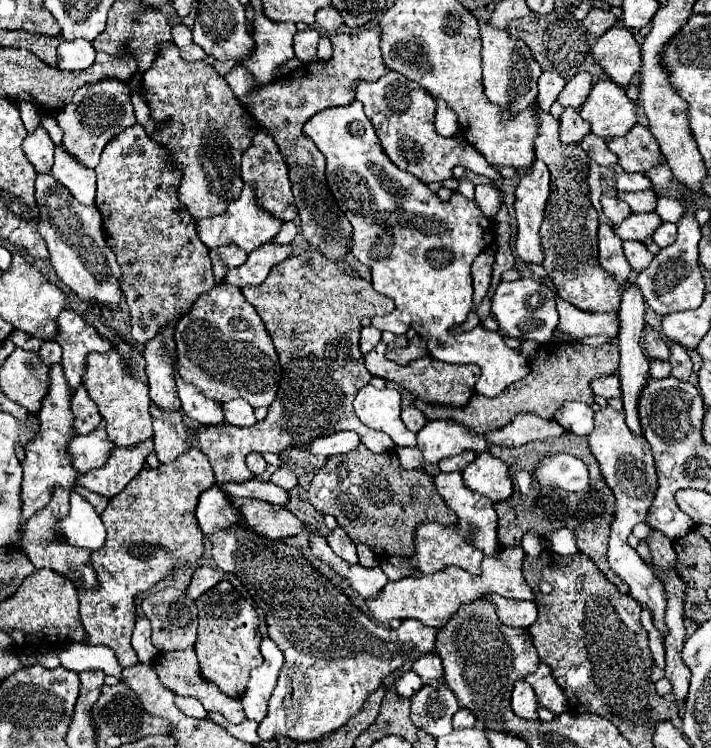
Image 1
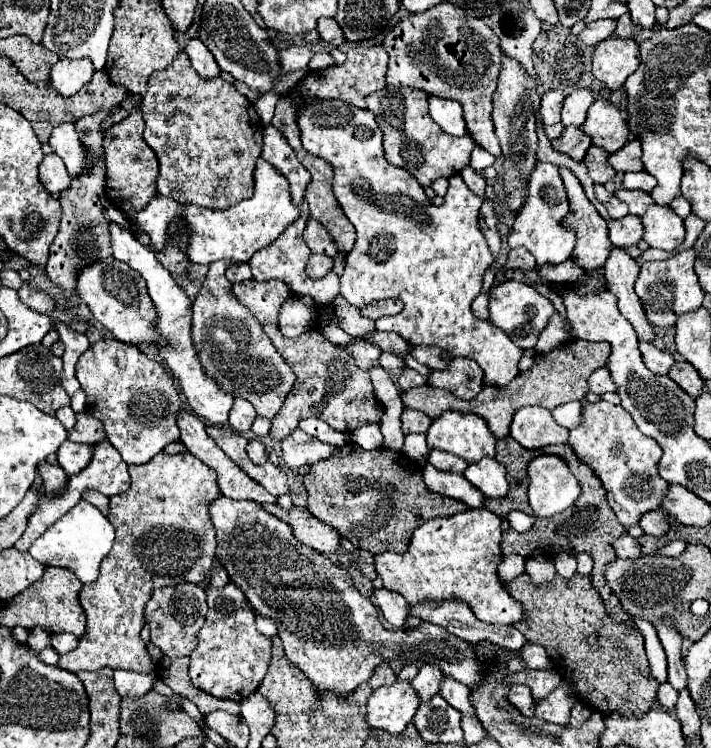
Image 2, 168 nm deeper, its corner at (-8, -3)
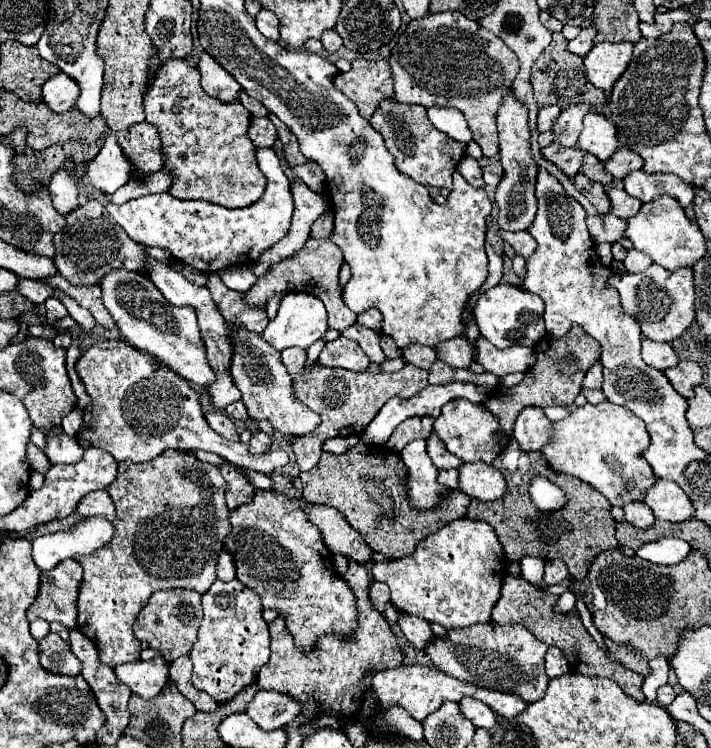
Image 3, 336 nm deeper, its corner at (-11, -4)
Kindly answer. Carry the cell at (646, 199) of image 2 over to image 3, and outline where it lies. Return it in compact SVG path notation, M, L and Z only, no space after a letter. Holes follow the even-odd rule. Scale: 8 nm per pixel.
M619 187L607 191L607 195L609 195L611 203L613 203L613 209L611 209L611 211L613 211L617 217L621 217L621 219L629 219L629 217L637 215L639 209L641 209L641 205L643 205L641 199L631 197L625 189L619 189Z

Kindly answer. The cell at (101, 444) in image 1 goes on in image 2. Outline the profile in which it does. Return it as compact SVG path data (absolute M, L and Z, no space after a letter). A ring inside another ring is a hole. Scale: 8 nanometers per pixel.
M66 440L56 456L58 456L58 464L64 468L64 472L70 476L70 474L78 474L80 470L84 470L84 466L90 462L92 458L92 450L94 446L90 444L76 444L76 442L70 442Z

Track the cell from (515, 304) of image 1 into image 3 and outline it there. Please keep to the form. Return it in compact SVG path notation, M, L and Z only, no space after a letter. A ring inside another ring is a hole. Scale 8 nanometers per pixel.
M499 283L497 287L489 289L479 297L475 307L475 321L481 337L491 341L499 349L505 349L511 345L535 347L545 335L543 301L537 295L525 291L523 287L515 287L507 283Z

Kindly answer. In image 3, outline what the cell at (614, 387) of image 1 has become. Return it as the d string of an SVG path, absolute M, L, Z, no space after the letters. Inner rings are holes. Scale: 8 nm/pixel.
M595 363L587 371L585 381L583 381L583 387L585 389L601 389L603 387L603 367L601 367L601 363Z

